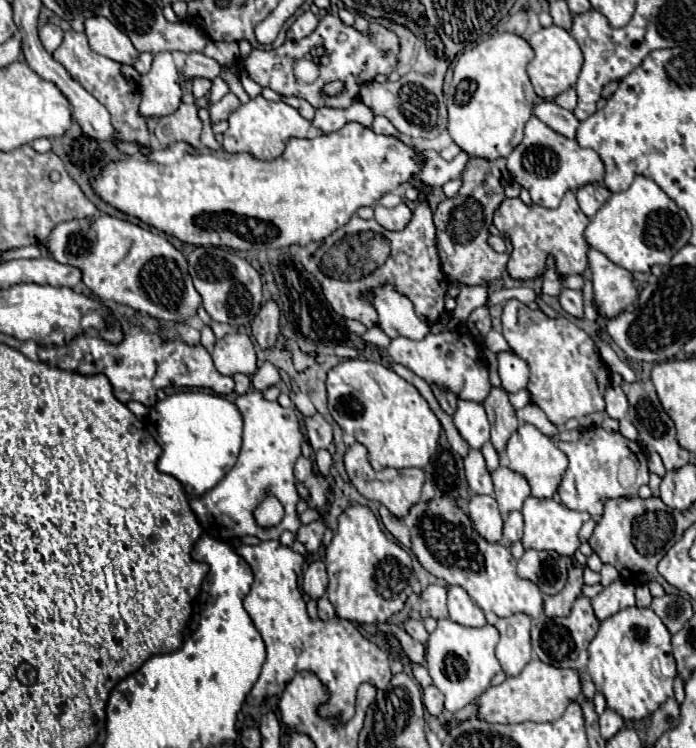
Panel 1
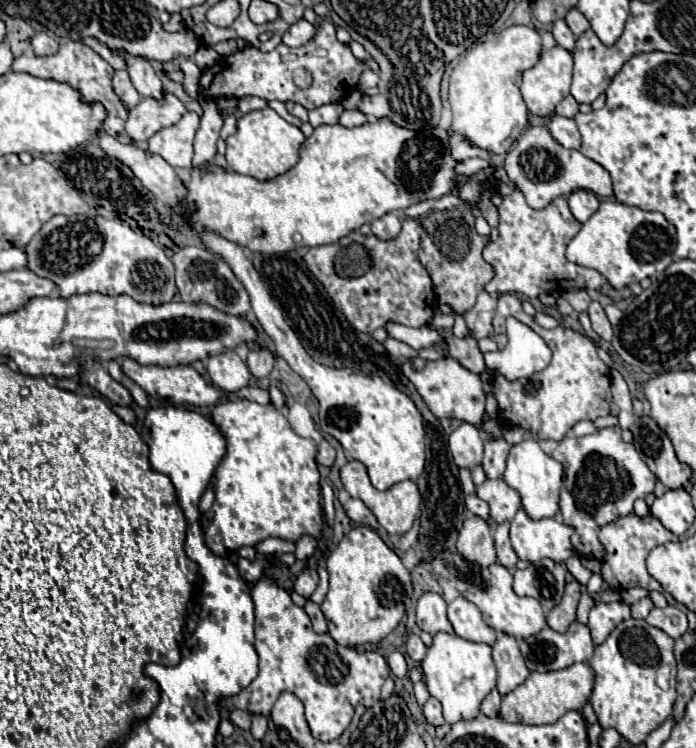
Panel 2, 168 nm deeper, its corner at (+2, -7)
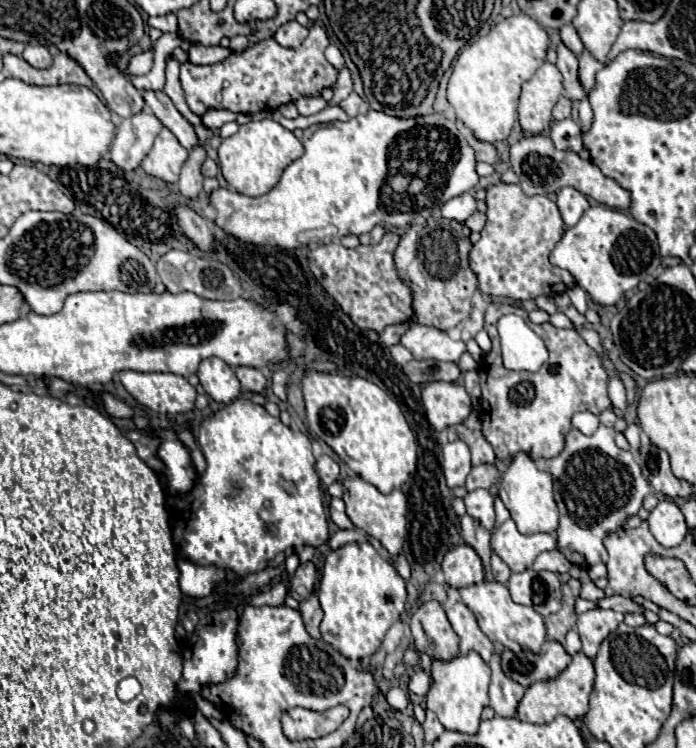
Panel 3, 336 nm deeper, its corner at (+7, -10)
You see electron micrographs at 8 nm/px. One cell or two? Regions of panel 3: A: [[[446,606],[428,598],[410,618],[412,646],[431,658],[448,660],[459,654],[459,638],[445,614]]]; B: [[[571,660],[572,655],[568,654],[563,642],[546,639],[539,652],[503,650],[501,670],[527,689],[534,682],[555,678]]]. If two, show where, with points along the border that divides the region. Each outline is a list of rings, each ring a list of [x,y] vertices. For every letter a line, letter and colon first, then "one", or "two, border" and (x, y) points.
A: one
B: one

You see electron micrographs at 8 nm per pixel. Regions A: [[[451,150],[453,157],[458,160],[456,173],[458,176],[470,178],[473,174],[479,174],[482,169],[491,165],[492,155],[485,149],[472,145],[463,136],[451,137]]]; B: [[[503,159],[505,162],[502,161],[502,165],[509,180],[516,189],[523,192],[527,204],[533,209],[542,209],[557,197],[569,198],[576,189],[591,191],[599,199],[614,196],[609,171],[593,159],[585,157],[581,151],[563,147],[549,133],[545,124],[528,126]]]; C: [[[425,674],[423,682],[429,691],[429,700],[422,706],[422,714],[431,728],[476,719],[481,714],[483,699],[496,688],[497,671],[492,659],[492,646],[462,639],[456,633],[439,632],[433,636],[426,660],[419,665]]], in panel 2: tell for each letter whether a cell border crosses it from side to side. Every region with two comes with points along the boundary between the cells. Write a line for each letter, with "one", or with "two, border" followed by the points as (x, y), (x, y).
A: two, border (490, 160), (471, 157), (458, 162)
B: one
C: two, border (430, 696), (433, 696), (440, 703), (441, 713), (446, 722)

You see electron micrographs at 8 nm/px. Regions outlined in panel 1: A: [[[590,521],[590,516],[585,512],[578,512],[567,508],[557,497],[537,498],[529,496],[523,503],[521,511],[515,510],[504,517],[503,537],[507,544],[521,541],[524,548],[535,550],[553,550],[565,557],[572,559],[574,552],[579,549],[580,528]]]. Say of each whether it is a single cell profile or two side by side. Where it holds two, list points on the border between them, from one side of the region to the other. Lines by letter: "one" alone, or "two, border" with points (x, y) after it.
A: two, border (520, 511), (523, 519), (521, 540)

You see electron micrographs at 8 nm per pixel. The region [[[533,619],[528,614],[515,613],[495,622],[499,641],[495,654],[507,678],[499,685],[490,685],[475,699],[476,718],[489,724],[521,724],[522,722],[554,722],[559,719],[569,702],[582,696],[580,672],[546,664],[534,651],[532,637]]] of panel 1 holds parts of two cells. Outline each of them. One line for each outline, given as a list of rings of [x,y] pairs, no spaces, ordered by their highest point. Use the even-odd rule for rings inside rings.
[[[515,613],[501,617],[495,622],[499,641],[495,654],[506,676],[518,676],[532,660],[534,651],[532,637],[533,619],[528,614]]]
[[[534,655],[518,676],[509,676],[499,685],[490,685],[487,691],[475,699],[476,718],[489,724],[521,724],[522,722],[554,722],[559,719],[569,702],[582,696],[580,672],[546,664],[546,660]]]

